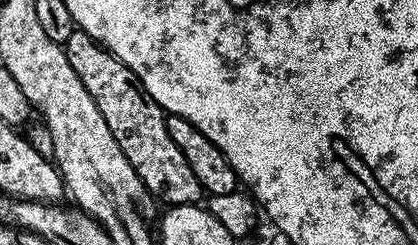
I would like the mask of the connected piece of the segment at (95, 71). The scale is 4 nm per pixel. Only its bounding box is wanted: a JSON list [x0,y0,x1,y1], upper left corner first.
[63,28,205,206]

